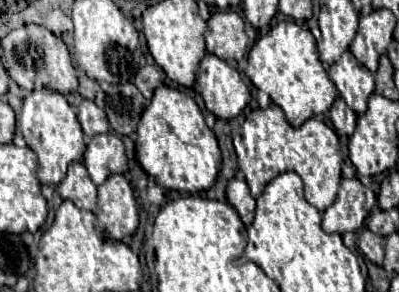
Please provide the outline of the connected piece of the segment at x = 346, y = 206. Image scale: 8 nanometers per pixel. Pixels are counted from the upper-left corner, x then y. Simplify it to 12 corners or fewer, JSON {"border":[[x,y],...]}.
{"border":[[356,177],[342,179],[324,211],[326,233],[362,227],[376,194]]}

